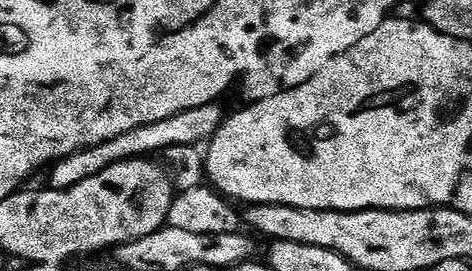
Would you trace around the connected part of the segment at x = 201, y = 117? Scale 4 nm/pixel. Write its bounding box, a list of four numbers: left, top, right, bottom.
[48,103,224,189]

